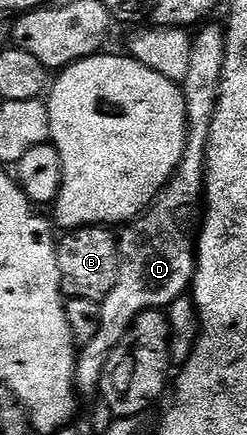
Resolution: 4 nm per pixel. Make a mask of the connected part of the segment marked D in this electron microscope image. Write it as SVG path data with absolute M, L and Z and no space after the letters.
M203 24L194 31L191 40L191 51L189 52L189 72L185 72L185 80L181 83L181 89L183 92L183 99L185 100L185 112L187 113L187 143L185 144L185 152L183 153L183 159L181 164L173 172L171 179L167 181L167 185L164 186L156 198L153 199L150 206L139 215L138 218L134 218L129 223L126 223L122 227L121 233L118 235L119 240L119 271L117 272L117 284L113 284L113 292L109 292L109 296L104 298L99 303L99 311L101 312L101 328L97 328L97 336L93 336L93 340L89 340L89 344L85 344L77 354L77 361L75 363L75 385L78 393L91 394L100 389L103 381L103 369L107 363L107 358L113 352L113 348L117 348L117 344L121 344L121 340L127 335L131 325L135 323L136 318L143 314L147 310L163 310L167 308L170 302L175 302L183 293L192 289L195 281L195 255L197 253L197 235L201 229L201 207L205 202L205 179L207 176L207 145L209 144L209 132L213 128L213 116L217 112L217 100L219 99L219 89L221 88L221 80L223 79L223 69L225 68L225 52L227 51L227 31L222 25L219 26L207 26L211 24Z

